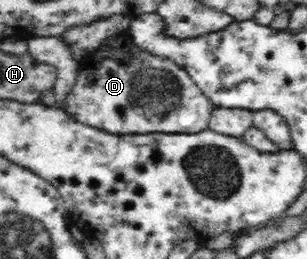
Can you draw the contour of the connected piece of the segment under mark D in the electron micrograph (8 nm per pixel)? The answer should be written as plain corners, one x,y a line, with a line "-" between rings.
108,42
101,43
98,48
92,52
83,52
81,56
80,66
77,69
76,85
68,97
68,109
66,113
71,113
78,121
83,122
91,127
108,131
109,133
148,133
148,131
160,131
162,133
198,133
202,129
208,129
208,119
216,107
210,103
208,96
202,95
202,90
196,85
192,76
188,74
182,67
174,64
165,58
150,56
146,51
138,47
115,49

